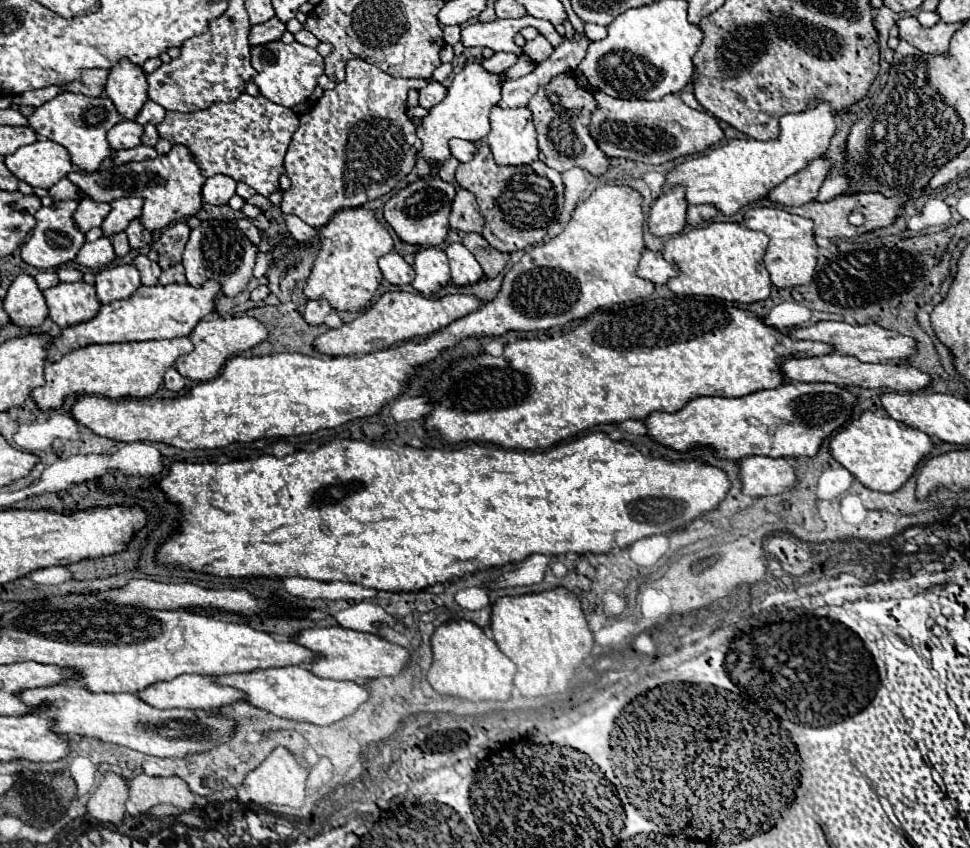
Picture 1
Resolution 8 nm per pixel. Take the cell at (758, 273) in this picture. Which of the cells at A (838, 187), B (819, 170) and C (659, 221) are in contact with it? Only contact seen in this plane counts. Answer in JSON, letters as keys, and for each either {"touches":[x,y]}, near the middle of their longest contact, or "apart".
{"A":"apart","B":"apart","C":{"touches":[674,234]}}

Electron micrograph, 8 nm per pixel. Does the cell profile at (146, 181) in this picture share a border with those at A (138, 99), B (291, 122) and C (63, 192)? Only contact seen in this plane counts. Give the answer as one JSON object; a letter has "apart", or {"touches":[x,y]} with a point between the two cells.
{"A":"apart","B":{"touches":[192,157]},"C":{"touches":[74,183]}}

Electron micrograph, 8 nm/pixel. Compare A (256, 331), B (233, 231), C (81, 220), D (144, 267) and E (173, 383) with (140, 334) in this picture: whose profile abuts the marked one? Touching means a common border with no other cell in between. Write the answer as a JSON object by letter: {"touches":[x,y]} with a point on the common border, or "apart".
{"A":{"touches":[195,326]},"B":{"touches":[205,283]},"C":"apart","D":{"touches":[149,285]},"E":"apart"}

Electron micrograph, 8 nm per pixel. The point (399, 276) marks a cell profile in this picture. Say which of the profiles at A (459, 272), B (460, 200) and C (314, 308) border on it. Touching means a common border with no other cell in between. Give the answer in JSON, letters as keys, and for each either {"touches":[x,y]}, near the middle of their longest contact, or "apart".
{"A":"apart","B":"apart","C":"apart"}

